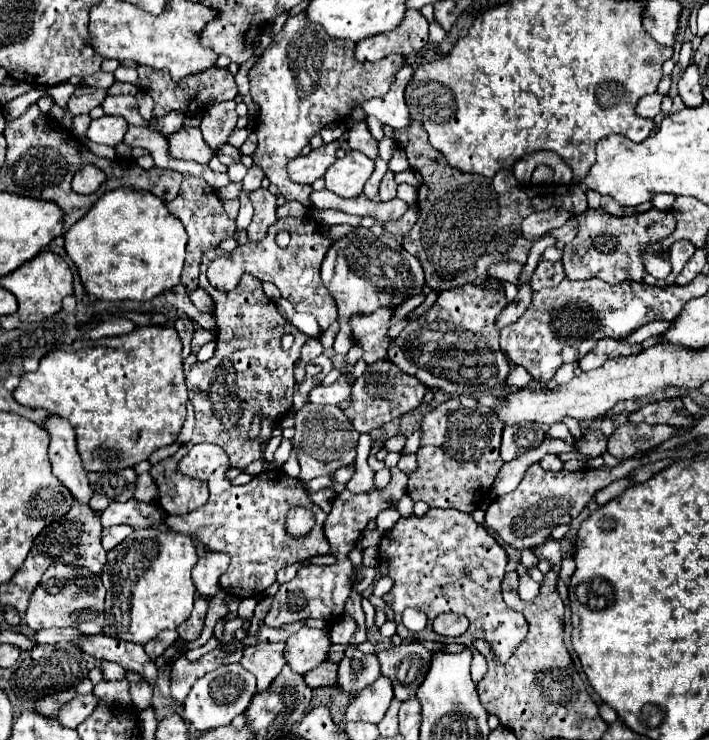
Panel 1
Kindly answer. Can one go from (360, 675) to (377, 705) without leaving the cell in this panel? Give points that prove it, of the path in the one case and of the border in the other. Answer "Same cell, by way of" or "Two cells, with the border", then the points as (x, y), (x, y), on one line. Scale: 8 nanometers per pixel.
Two cells, with the border (349, 699), (356, 698), (360, 691), (370, 686), (379, 676)

